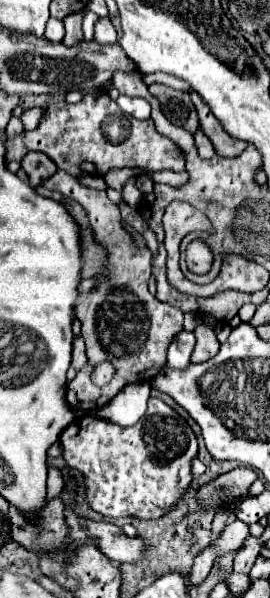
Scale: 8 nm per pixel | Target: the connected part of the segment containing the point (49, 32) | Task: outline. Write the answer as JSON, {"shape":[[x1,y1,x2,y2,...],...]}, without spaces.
{"shape":[[50,18,50,20,48,20,48,26,46,26,44,36,46,36,48,40,52,40,54,44,56,44,56,42,60,42,60,40,64,38,64,24,62,24,62,20]]}

